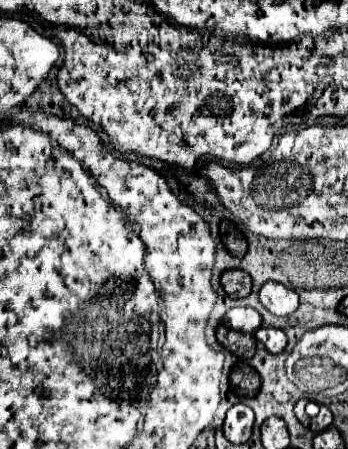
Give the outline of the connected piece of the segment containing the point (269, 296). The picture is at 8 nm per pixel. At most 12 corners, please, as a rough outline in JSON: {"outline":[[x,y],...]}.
{"outline":[[266,281],[260,303],[272,315],[298,309],[298,295],[282,283]]}

